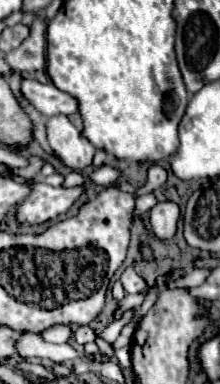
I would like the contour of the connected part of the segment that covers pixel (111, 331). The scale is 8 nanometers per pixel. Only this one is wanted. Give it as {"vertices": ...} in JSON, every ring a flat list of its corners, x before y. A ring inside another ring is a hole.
{"vertices":[[112,321,104,331,96,333,96,337,98,337,98,339,104,339,104,341,108,341,108,343,114,343,116,337,118,337,118,333,120,333,120,329,122,329,122,321]]}

